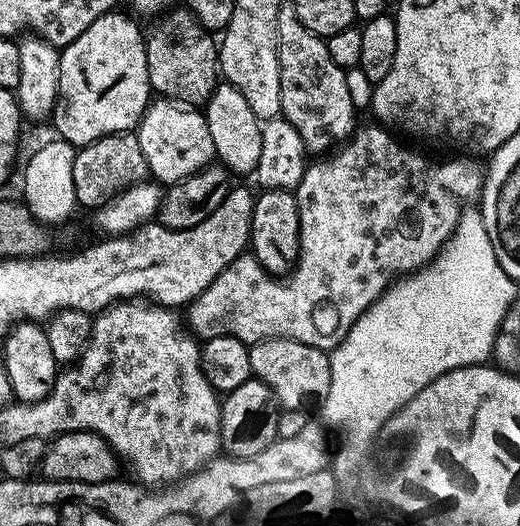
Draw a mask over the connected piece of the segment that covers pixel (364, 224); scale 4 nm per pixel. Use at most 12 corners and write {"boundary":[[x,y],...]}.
{"boundary":[[362,124],[297,184],[287,279],[242,253],[194,337],[332,351],[480,198]]}

